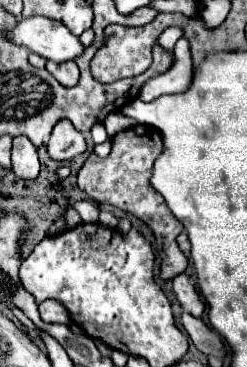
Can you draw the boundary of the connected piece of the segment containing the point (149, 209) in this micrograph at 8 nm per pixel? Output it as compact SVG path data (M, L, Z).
M144 124L132 126L112 138L112 150L106 158L98 158L96 154L88 156L88 160L78 172L78 188L86 192L88 198L96 200L98 204L110 204L114 208L120 208L126 214L132 214L146 224L156 236L158 254L162 258L160 278L170 280L186 270L188 260L176 244L176 236L184 230L184 226L176 220L170 208L166 208L166 202L160 196L160 192L156 192L154 186L150 184L152 166L156 158L162 154L162 150L164 150L164 142L162 142L160 132Z

